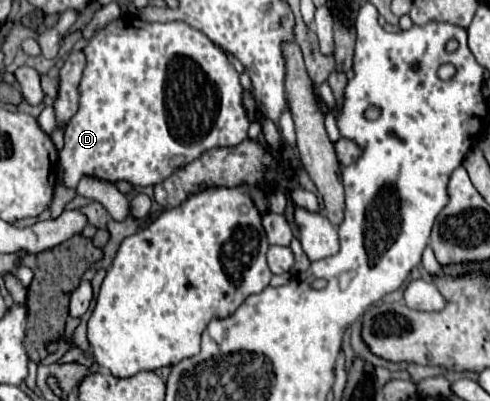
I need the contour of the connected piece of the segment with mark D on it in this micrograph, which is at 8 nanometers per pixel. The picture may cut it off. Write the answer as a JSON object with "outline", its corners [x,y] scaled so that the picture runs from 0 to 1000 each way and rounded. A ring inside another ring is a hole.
{"outline":[[[284,42],[235,47],[235,52],[218,57],[210,72],[198,72],[190,82],[190,92],[169,117],[169,132],[173,132],[178,157],[173,157],[169,192],[165,192],[165,207],[161,207],[161,272],[133,317],[133,332],[129,332],[133,357],[129,357],[129,372],[120,377],[120,421],[129,426],[133,466],[153,471],[161,446],[173,441],[173,436],[202,441],[202,446],[214,446],[214,451],[227,451],[227,456],[263,451],[276,466],[316,461],[316,456],[329,456],[333,446],[341,446],[365,416],[378,416],[382,406],[398,401],[410,382],[418,382],[435,367],[476,367],[476,362],[488,362],[492,352],[504,347],[508,302],[504,302],[504,287],[500,287],[496,257],[492,257],[496,252],[496,217],[488,207],[488,182],[471,167],[467,147],[455,137],[451,122],[443,122],[410,77],[386,67],[382,57],[369,57],[369,52],[288,57]]]}

